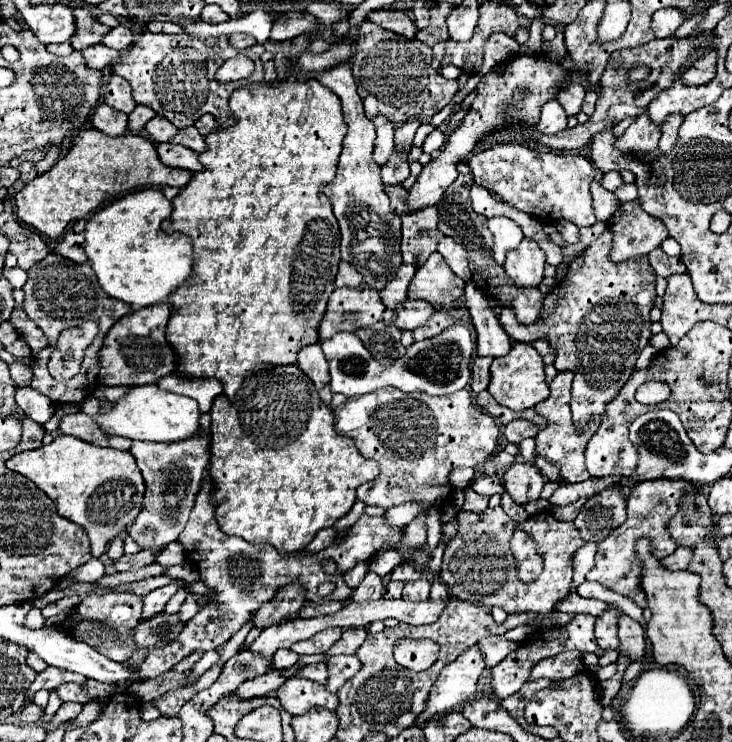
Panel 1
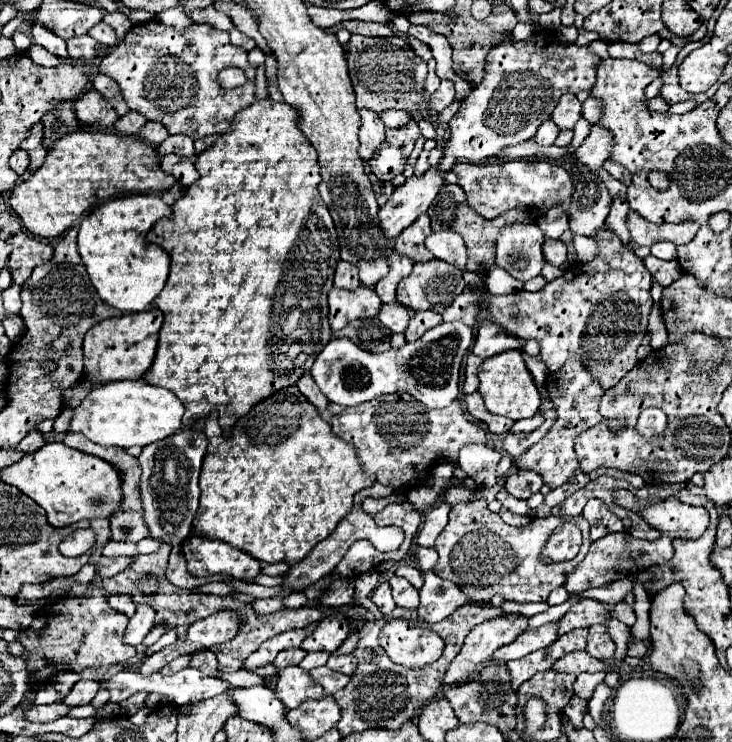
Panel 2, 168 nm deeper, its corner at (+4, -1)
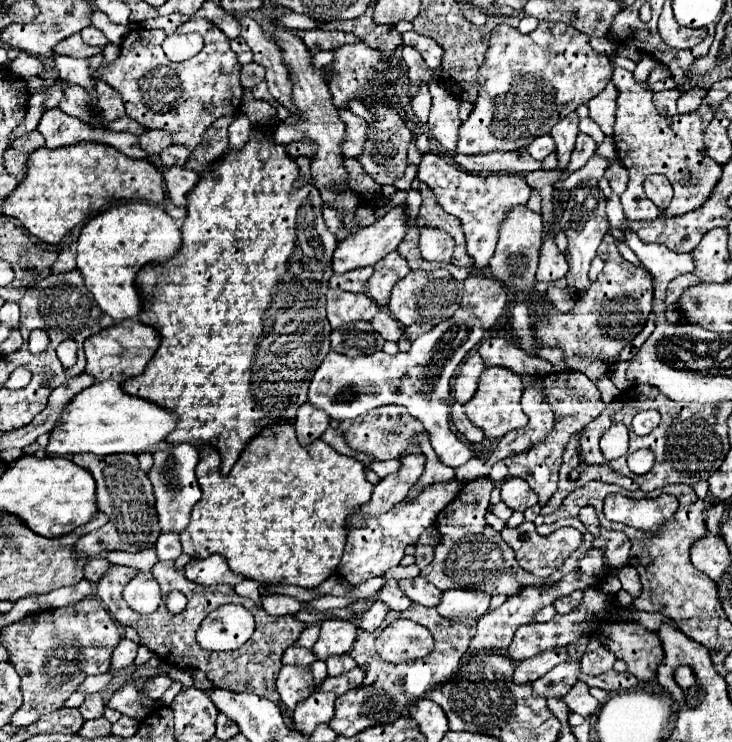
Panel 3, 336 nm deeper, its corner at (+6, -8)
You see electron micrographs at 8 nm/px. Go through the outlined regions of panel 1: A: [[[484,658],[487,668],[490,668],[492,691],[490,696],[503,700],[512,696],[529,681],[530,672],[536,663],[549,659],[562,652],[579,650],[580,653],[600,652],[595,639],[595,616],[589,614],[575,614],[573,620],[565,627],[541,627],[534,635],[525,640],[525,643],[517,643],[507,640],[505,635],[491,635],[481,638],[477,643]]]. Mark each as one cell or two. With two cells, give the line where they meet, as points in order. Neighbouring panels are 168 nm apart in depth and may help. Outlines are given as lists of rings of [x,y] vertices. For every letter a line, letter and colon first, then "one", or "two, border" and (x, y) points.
A: two, border (519, 643), (505, 657), (491, 669)

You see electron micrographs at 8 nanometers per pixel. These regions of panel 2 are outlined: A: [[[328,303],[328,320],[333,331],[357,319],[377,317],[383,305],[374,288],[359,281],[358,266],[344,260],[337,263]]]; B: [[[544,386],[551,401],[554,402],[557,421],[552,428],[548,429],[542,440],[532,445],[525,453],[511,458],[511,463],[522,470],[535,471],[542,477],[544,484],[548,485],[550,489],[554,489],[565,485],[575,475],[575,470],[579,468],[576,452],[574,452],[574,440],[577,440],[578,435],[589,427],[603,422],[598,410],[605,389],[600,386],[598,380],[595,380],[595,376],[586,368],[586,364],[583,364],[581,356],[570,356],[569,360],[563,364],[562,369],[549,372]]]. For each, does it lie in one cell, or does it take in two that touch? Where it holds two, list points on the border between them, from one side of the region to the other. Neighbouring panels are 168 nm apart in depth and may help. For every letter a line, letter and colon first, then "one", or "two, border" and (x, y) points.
A: two, border (361, 284), (352, 289), (333, 287)
B: one

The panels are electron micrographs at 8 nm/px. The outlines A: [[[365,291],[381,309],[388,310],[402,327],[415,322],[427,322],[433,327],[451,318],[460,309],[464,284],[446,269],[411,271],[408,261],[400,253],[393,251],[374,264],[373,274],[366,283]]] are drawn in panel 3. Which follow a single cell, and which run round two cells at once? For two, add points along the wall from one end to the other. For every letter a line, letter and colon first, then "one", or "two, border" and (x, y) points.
A: two, border (410, 270), (391, 289), (387, 303), (388, 309)

